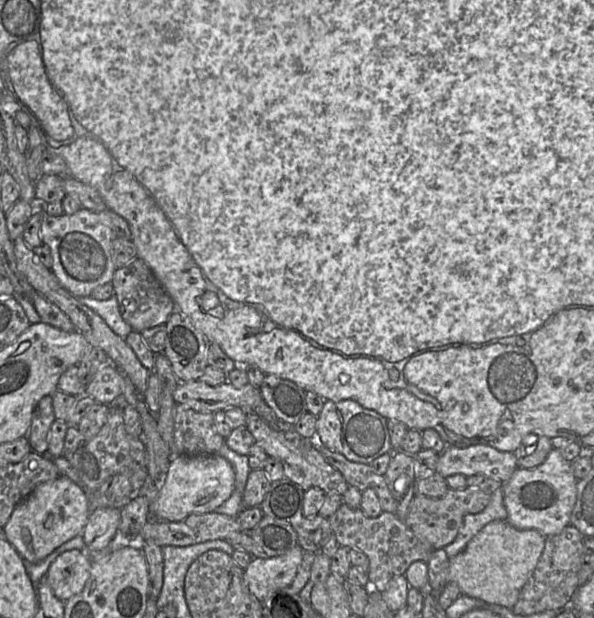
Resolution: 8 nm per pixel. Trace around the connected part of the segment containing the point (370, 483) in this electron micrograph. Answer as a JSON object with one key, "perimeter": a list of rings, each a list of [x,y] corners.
{"perimeter":[[[318,440],[313,441],[315,447],[326,461],[344,476],[350,486],[354,486],[361,492],[372,488],[380,501],[382,511],[396,514],[398,500],[391,494],[384,475],[377,474],[370,464],[357,463],[348,460],[338,452],[325,447]]]}

